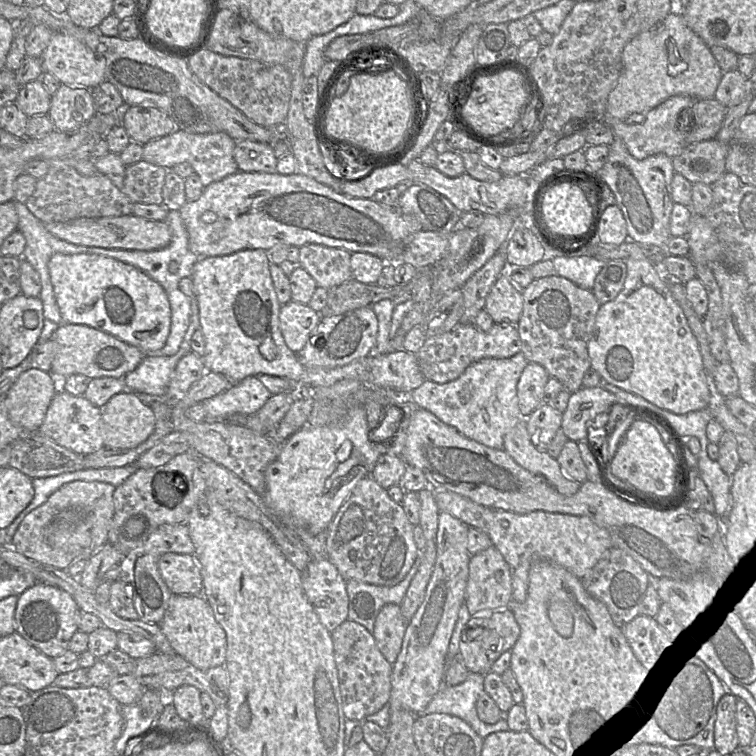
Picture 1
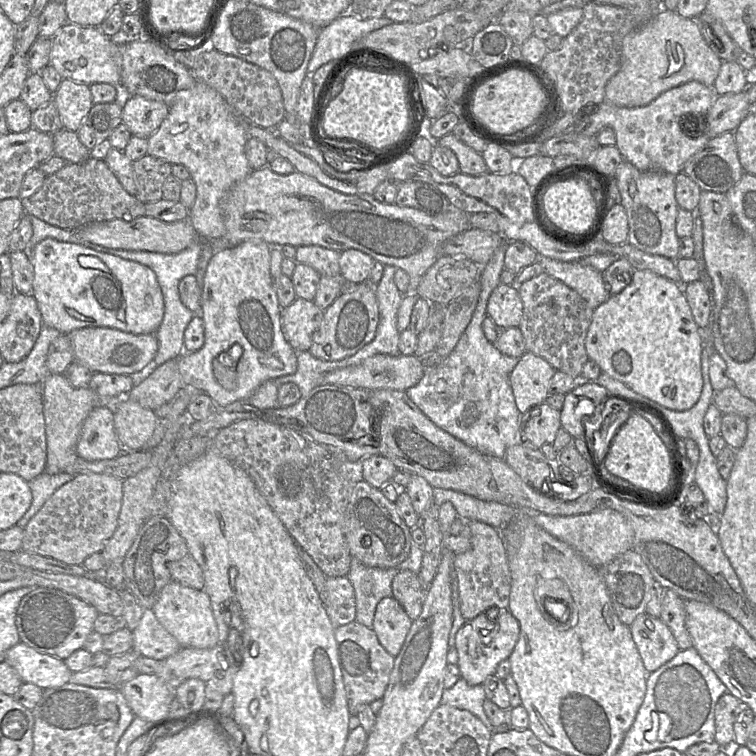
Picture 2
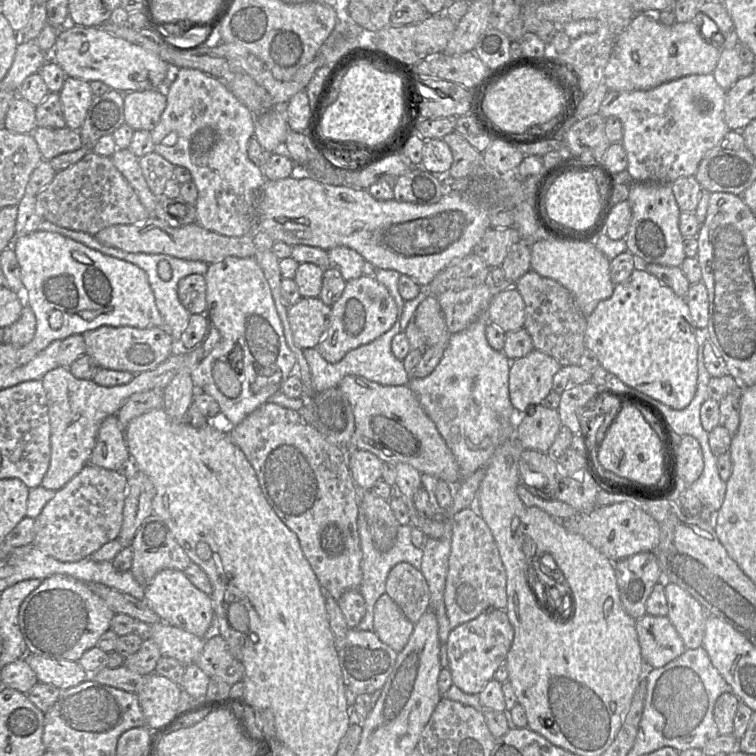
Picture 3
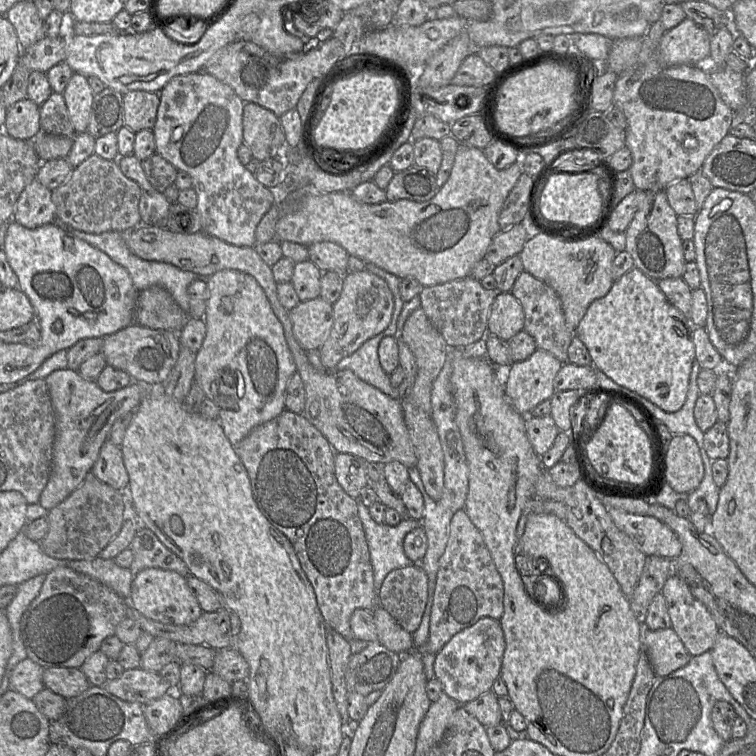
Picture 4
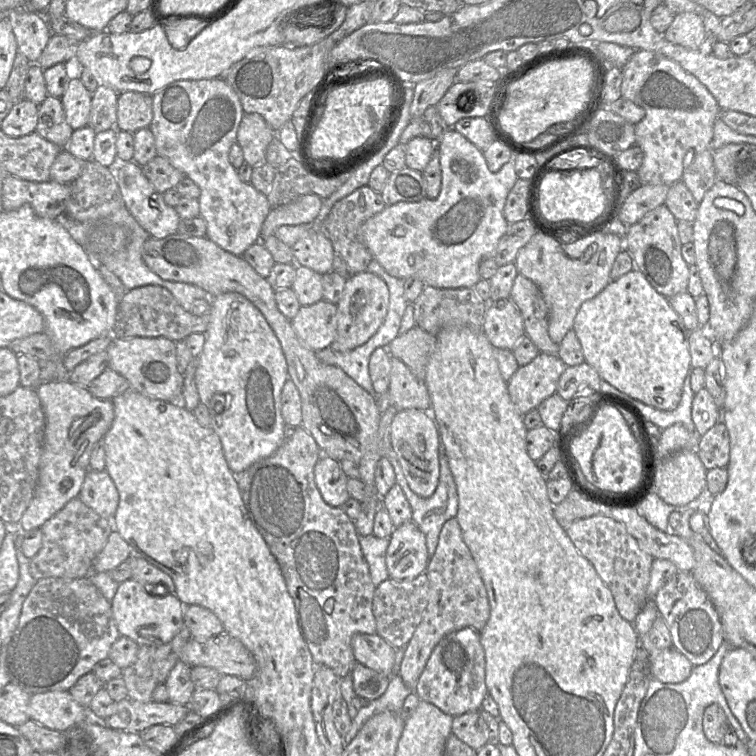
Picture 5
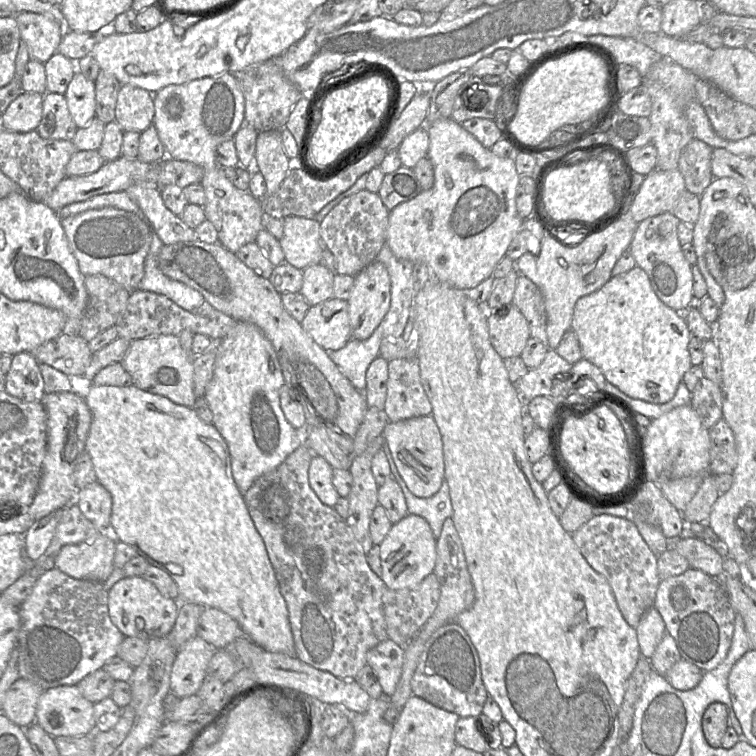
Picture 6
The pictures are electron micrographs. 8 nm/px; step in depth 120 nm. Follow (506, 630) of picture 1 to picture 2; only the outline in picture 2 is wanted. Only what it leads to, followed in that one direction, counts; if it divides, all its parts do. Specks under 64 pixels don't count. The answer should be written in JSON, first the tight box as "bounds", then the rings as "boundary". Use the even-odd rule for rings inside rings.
{"bounds":[455,609,519,686],"boundary":[[[500,609],[495,620],[488,620],[485,613],[467,620],[458,630],[455,638],[455,648],[458,653],[457,666],[461,678],[471,686],[483,684],[489,676],[495,673],[498,664],[510,657],[519,634],[519,622],[508,609]]]}

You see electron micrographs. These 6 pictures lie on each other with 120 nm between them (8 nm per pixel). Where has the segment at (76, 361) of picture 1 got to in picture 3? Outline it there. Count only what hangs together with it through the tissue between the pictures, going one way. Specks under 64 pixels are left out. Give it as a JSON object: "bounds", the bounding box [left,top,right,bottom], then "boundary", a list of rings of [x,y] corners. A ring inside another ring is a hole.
{"bounds":[82,326,174,374],"boundary":[[[101,326],[82,335],[86,354],[90,355],[100,368],[110,370],[139,374],[155,369],[174,353],[174,342],[164,327],[139,329],[129,326]]]}

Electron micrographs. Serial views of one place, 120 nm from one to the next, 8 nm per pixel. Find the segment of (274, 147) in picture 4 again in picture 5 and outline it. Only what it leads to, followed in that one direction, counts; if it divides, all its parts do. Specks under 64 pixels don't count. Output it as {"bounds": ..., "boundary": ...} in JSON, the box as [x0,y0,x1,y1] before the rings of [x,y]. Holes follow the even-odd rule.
{"bounds":[236,113,276,166],"boundary":[[[244,113],[240,122],[236,143],[242,150],[244,160],[250,166],[265,164],[268,145],[276,137],[275,132],[257,113]]]}

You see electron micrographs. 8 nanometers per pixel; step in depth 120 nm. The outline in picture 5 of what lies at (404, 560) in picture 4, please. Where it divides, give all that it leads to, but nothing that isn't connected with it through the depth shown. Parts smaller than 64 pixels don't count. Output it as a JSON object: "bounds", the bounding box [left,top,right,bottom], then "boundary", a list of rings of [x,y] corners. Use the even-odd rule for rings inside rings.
{"bounds":[359,534,390,586],"boundary":[[[371,534],[365,537],[359,536],[359,540],[363,555],[369,565],[372,582],[378,586],[389,577],[386,552],[390,538],[378,538]]]}

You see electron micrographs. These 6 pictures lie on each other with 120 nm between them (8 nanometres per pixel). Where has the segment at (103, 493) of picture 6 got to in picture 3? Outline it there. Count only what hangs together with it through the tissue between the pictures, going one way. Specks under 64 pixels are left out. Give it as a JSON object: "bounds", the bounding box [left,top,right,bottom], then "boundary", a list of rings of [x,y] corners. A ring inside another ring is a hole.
{"bounds":[89,414,130,471],"boundary":[[[116,414],[108,416],[98,430],[89,464],[112,471],[123,469],[130,456],[124,430]]]}

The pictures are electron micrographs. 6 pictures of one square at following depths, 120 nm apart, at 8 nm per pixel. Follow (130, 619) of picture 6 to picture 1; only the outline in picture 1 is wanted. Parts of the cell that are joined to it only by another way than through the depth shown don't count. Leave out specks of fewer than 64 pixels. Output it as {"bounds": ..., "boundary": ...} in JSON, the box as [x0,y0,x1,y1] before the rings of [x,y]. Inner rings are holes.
{"bounds":[160,594,226,670],"boundary":[[[172,594],[160,627],[172,649],[196,668],[207,670],[226,662],[226,633],[216,621],[213,610],[202,594]]]}

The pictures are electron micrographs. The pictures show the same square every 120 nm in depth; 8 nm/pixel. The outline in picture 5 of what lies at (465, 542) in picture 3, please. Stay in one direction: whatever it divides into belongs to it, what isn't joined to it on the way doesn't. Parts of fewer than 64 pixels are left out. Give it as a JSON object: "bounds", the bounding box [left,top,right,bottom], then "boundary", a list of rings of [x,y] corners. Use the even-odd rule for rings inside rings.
{"bounds":[398,517,490,692],"boundary":[[[456,517],[444,523],[426,574],[429,579],[428,605],[422,621],[403,648],[404,654],[398,672],[405,686],[413,692],[434,647],[445,635],[465,627],[480,632],[490,617],[490,603],[486,587],[471,551],[463,540],[461,527]]]}

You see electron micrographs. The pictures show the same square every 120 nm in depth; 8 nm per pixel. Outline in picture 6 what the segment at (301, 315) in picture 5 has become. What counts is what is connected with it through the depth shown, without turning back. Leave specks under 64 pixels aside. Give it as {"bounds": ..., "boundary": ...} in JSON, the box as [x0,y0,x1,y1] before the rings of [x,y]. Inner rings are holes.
{"bounds":[300,297,352,351],"boundary":[[[332,297],[310,306],[300,323],[326,351],[339,350],[352,339],[347,300]]]}

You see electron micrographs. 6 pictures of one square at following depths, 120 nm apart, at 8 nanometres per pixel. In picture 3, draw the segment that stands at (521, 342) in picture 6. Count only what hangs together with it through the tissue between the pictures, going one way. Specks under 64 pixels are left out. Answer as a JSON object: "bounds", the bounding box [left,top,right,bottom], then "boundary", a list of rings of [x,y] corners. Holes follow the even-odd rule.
{"bounds":[487,287,525,334],"boundary":[[[516,287],[504,289],[492,298],[487,317],[490,323],[500,328],[505,334],[524,326],[525,304]]]}

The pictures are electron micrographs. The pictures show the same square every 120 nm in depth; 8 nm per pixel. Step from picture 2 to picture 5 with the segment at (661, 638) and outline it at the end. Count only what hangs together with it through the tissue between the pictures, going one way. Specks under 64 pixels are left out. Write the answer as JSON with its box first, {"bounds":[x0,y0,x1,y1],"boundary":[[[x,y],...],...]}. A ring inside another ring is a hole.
{"bounds":[650,647,692,683],"boundary":[[[674,647],[650,657],[652,676],[664,683],[680,683],[692,672],[692,663]]]}

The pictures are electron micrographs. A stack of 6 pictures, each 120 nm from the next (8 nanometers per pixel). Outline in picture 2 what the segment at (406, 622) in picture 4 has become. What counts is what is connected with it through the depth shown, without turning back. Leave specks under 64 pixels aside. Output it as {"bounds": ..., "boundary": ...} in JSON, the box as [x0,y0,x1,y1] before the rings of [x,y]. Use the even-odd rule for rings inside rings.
{"bounds":[391,570,427,621],"boundary":[[[399,570],[391,586],[392,597],[399,602],[412,621],[416,620],[422,611],[427,591],[418,574],[410,570]]]}

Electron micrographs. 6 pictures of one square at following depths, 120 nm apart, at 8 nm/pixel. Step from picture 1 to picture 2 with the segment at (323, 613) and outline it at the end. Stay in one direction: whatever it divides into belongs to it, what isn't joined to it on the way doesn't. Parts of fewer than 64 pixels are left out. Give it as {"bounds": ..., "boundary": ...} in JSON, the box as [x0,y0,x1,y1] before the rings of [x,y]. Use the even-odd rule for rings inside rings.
{"bounds":[323,576,355,627],"boundary":[[[346,576],[326,578],[323,605],[334,627],[340,627],[355,621],[355,591]]]}

